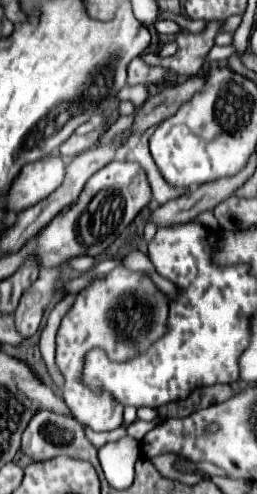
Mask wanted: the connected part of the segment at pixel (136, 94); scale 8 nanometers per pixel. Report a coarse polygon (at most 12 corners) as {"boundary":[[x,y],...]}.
{"boundary":[[126,84],[118,92],[118,100],[132,100],[136,108],[142,106],[146,88]]}

